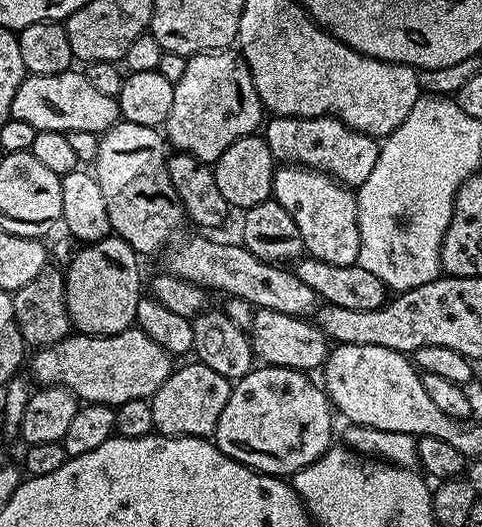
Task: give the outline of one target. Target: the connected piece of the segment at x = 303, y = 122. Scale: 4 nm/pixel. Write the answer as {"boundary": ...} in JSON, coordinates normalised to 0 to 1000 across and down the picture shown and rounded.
{"boundary":[[[566,220],[562,228],[546,239],[544,258],[575,307],[660,321],[724,355],[759,347],[759,332],[784,309],[788,268],[751,249],[734,249],[697,222]]]}

